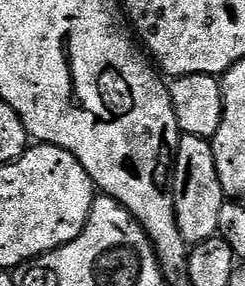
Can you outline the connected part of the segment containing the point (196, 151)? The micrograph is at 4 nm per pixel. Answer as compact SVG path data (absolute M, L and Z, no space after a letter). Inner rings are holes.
M183 134L173 150L173 193L175 195L175 215L177 228L188 242L204 242L219 233L217 219L225 201L223 185L217 176L215 147L206 138Z

